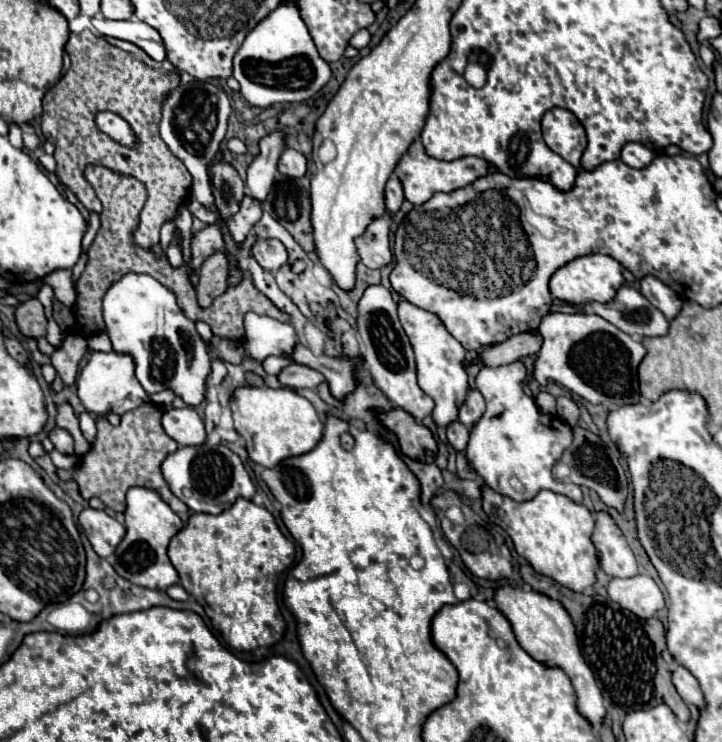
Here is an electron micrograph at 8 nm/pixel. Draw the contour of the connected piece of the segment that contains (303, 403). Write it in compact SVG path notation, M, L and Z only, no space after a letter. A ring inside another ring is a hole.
M238 388L232 398L232 412L234 426L246 440L250 460L266 468L274 468L278 462L286 458L310 452L324 432L324 422L318 418L314 406L288 388Z

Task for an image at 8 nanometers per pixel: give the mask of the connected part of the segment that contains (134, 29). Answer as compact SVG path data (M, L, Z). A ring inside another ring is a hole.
M94 16L92 24L104 36L114 36L120 40L134 42L156 62L166 60L166 48L162 44L162 36L158 34L156 28L150 28L146 22L142 22L138 18L134 18L134 20L106 20L102 16Z

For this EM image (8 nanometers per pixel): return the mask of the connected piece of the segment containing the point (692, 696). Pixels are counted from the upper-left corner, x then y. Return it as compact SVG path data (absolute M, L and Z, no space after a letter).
M674 668L672 672L672 682L680 694L680 698L686 702L686 704L694 704L698 706L700 710L706 708L706 700L704 700L704 694L700 690L700 684L698 680L686 670L686 668Z

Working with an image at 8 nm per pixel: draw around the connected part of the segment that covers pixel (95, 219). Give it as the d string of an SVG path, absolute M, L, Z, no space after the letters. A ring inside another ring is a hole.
M91 212L89 214L88 228L82 239L82 251L84 253L87 253L90 245L94 241L94 238L98 230L100 229L100 226L101 226L100 216L95 212Z

